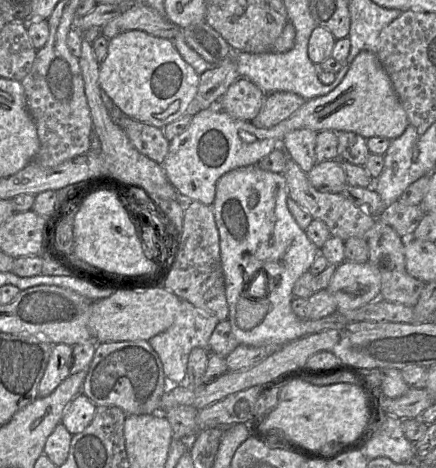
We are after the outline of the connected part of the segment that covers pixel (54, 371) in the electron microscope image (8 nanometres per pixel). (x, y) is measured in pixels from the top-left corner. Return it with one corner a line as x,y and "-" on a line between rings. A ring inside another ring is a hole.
58,343
53,345
52,351
38,386
38,396
50,395
56,387
70,375
73,362
73,347

